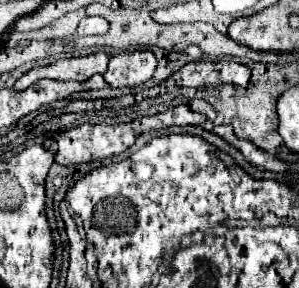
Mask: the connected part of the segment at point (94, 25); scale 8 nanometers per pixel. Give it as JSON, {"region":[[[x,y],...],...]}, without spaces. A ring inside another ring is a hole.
{"region":[[[86,17],[80,21],[76,35],[86,37],[86,35],[102,35],[108,31],[108,21],[102,17]]]}

